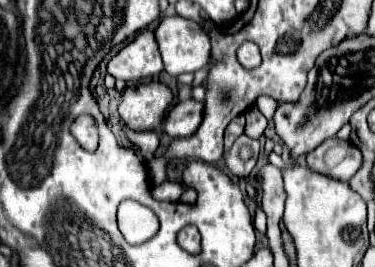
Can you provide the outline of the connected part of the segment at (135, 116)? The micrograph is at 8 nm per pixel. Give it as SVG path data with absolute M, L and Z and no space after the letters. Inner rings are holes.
M161 81L133 83L121 95L119 117L135 131L149 131L161 123L173 99L173 91Z

